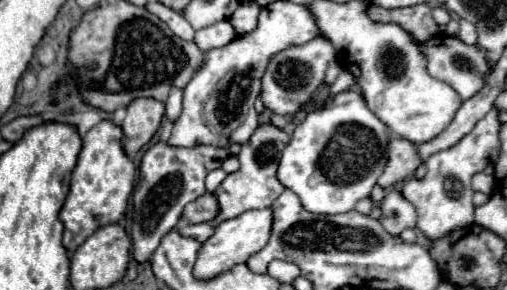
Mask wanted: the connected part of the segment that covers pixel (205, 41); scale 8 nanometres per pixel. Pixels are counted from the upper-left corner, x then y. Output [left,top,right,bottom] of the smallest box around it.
[195,20,235,52]

